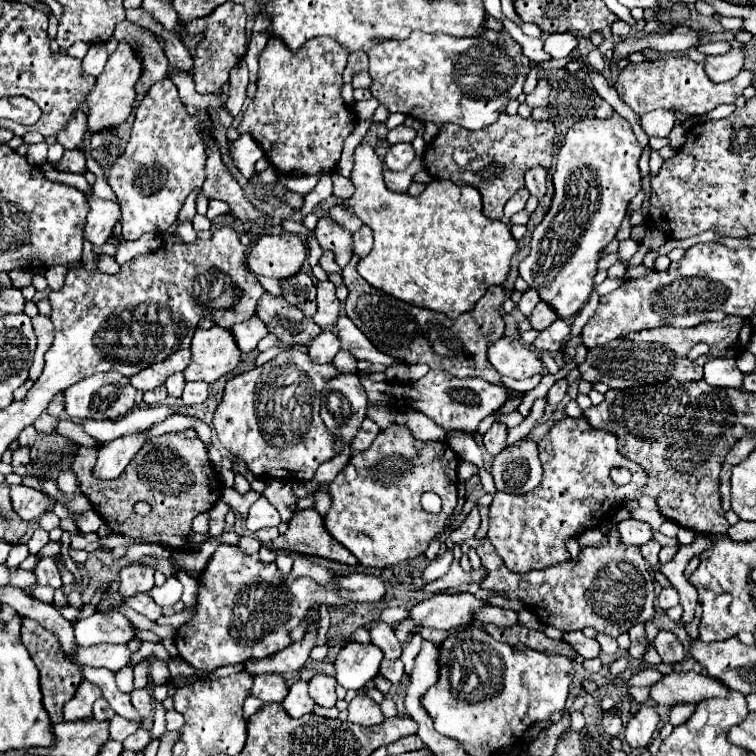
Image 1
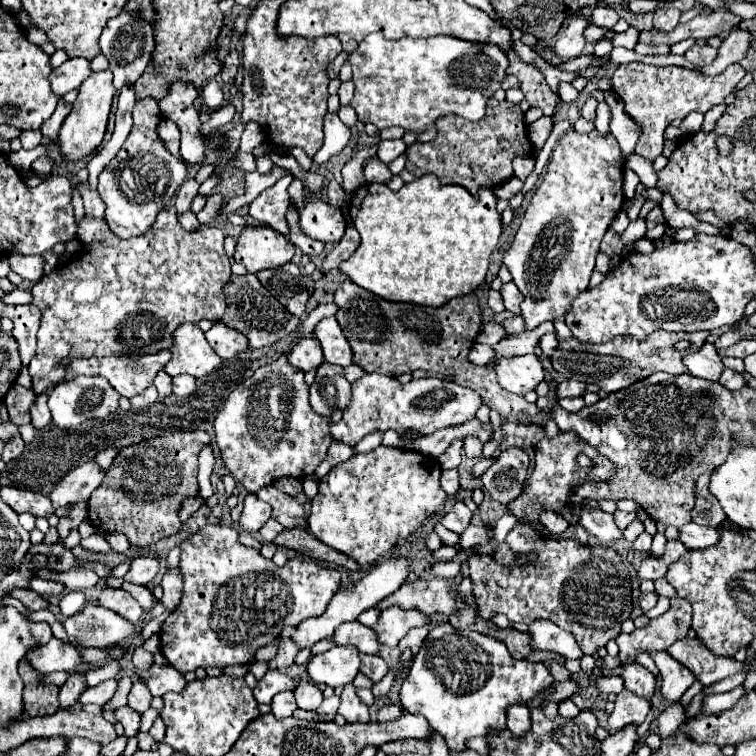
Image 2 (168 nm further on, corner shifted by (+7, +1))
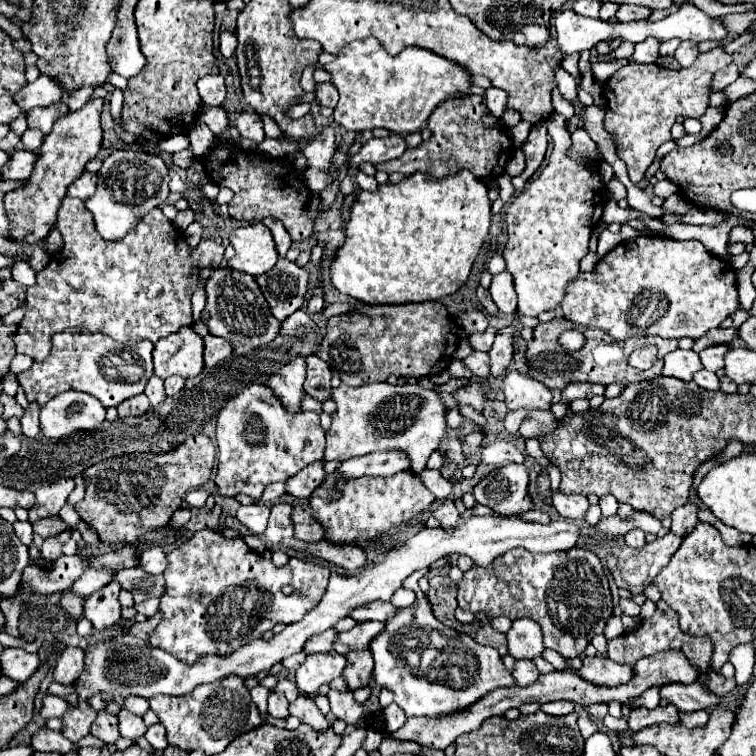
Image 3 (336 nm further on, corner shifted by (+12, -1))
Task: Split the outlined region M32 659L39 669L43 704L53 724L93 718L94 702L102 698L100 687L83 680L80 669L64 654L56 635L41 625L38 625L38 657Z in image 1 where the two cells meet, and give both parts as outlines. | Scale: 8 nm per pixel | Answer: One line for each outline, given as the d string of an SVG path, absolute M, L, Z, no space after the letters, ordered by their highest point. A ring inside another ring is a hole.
M38 625L38 657L32 657L40 674L40 687L43 696L43 704L50 715L53 724L63 722L63 708L65 703L73 699L81 681L83 681L80 669L75 665L60 645L59 639L41 625Z
M81 681L75 697L64 705L63 722L93 718L94 702L101 698L102 691L100 687L89 681Z

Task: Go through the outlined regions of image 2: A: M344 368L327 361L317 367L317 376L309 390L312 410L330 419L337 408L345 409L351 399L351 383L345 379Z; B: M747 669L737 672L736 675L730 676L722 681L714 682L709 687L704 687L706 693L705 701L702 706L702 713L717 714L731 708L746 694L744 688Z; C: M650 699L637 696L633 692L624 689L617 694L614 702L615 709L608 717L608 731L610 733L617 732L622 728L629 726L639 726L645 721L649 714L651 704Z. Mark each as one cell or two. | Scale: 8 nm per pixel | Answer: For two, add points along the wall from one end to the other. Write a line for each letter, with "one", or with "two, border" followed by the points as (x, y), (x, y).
A: one
B: two, border (743, 685), (739, 684), (727, 691), (706, 695)
C: one

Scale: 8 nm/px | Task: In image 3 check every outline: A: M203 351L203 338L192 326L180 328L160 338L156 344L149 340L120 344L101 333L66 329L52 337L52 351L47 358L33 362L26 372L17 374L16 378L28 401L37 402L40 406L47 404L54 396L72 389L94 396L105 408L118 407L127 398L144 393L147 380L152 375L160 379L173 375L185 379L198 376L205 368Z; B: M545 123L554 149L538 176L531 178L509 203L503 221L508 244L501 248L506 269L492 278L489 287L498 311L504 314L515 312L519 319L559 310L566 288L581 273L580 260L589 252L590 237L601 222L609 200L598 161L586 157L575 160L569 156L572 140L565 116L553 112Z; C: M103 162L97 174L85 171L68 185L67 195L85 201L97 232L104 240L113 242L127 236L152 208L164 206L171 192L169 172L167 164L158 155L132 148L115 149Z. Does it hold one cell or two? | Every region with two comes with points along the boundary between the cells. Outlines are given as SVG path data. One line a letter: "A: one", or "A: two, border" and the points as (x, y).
A: two, border (154, 344), (151, 351), (152, 371), (154, 374)
B: two, border (506, 269), (511, 275), (516, 295), (515, 311)
C: two, border (97, 174), (95, 191), (85, 201)

